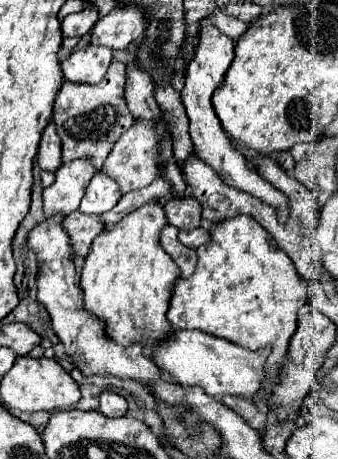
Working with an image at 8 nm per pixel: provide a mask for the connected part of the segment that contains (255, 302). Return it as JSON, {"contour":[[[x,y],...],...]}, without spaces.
{"contour":[[[248,214],[234,216],[232,220],[222,220],[210,228],[210,242],[196,248],[198,254],[198,266],[192,276],[178,278],[172,286],[170,296],[170,308],[166,312],[166,318],[172,326],[194,326],[196,330],[202,330],[206,334],[214,334],[218,338],[226,338],[238,346],[244,348],[264,348],[266,344],[272,346],[272,354],[266,362],[266,380],[262,386],[262,392],[254,396],[254,404],[264,402],[270,406],[268,396],[272,390],[272,384],[276,384],[276,378],[280,376],[280,366],[284,362],[284,356],[288,352],[288,340],[296,330],[296,312],[300,306],[306,304],[306,284],[298,276],[292,260],[276,246],[276,242],[270,238],[268,232]]]}

